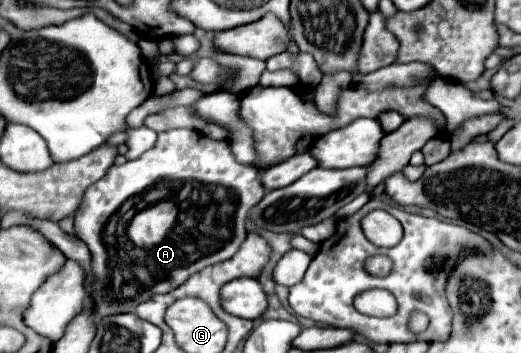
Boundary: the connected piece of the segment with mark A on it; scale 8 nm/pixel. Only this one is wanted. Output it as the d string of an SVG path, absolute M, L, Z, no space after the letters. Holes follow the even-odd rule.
M169 130L157 136L157 142L151 150L147 150L141 158L125 162L123 166L111 166L107 174L91 184L83 200L79 204L79 210L75 212L75 236L81 238L93 256L93 272L97 276L95 284L91 286L91 296L95 302L95 312L99 318L119 312L133 312L137 304L143 300L149 300L155 294L165 294L183 284L191 274L203 270L205 266L223 262L231 258L239 246L243 244L247 232L245 222L249 216L249 210L265 196L265 188L259 180L259 168L249 164L239 164L225 140L211 140L195 130ZM155 182L179 182L185 192L179 198L159 200L157 204L145 206L143 210L137 210L133 218L125 224L125 228L107 234L107 224L113 218L115 212L133 196L145 194Z

